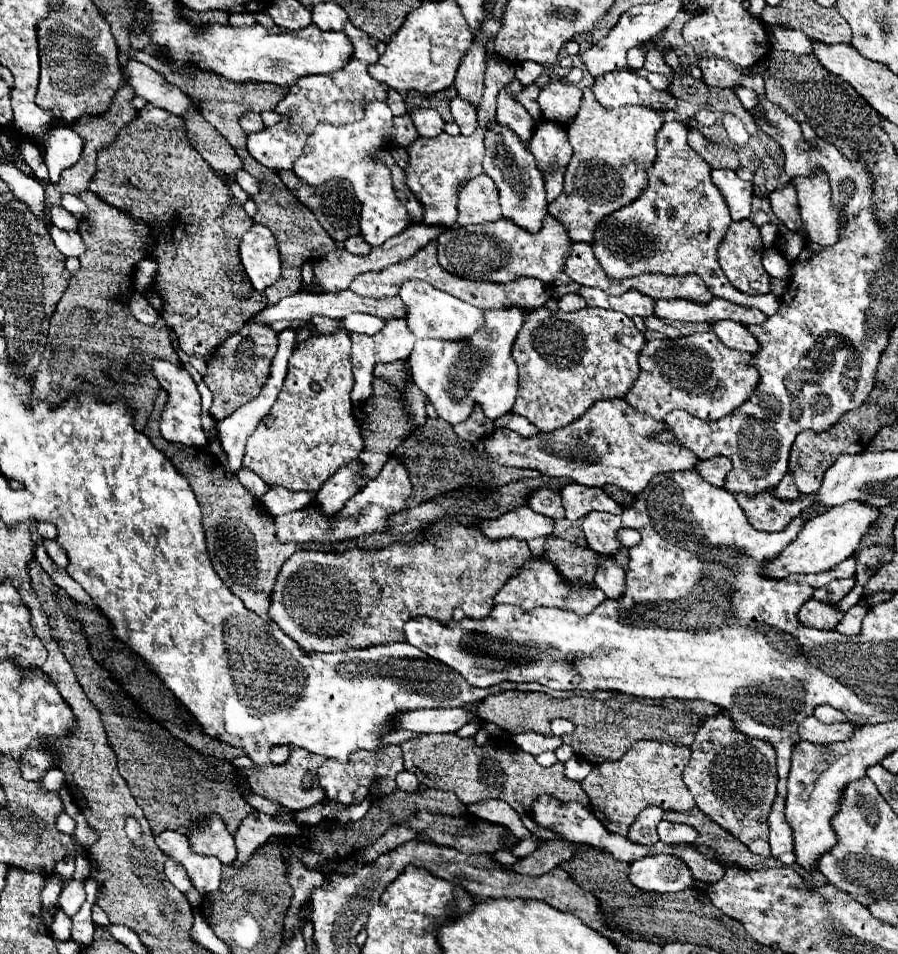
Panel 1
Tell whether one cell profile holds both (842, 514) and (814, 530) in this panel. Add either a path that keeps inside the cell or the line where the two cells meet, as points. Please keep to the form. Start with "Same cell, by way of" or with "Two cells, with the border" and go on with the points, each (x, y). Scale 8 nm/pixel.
Same cell, by way of (831, 526)

